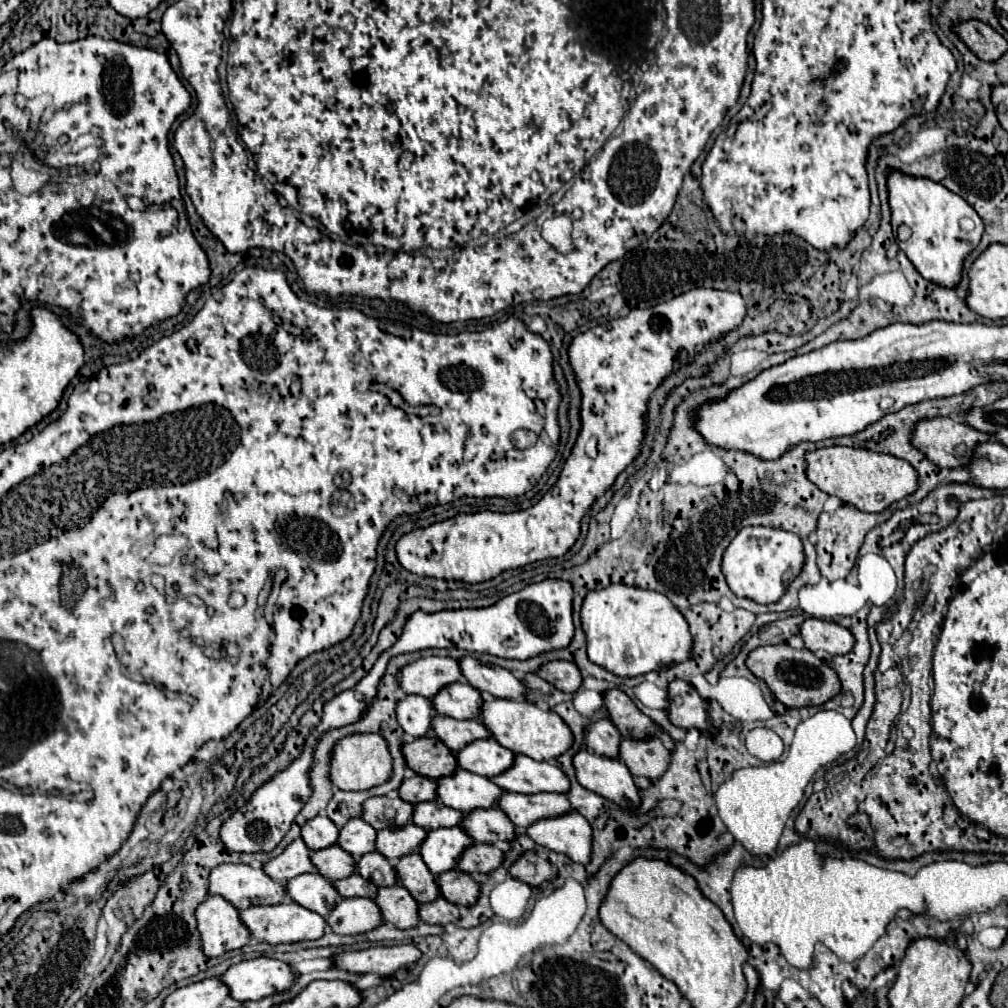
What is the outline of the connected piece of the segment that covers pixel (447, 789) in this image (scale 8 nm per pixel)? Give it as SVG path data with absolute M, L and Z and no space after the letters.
M459 768L453 776L437 780L437 796L445 806L461 812L473 812L475 808L493 808L503 794L503 788L491 784L489 778Z

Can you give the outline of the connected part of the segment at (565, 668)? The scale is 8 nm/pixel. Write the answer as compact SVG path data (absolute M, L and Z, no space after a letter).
M565 660L549 662L549 664L541 666L537 674L563 692L577 692L583 682L583 676L581 676L577 664L571 664Z

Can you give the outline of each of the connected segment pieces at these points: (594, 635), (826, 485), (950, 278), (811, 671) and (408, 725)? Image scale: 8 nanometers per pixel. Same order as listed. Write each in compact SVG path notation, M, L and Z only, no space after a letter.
M625 584L589 592L581 608L581 622L587 634L589 660L621 678L681 664L691 656L691 644L695 644L687 620L663 594Z
M831 446L807 452L807 478L817 484L819 490L841 498L845 504L851 504L865 512L883 512L891 504L899 502L905 496L911 496L919 488L919 474L915 468L901 458L889 454L877 454L863 448Z
M891 172L887 186L893 228L901 224L911 228L911 238L899 248L925 280L943 288L955 288L961 282L963 260L977 248L983 234L983 220L979 214L961 196L927 178L909 178L901 172Z
M789 644L761 646L749 654L747 666L755 676L767 682L775 698L787 708L821 706L839 694L839 676L835 676L835 670L807 648L795 650Z
M407 696L397 704L397 720L405 734L421 738L431 732L433 704L425 696Z

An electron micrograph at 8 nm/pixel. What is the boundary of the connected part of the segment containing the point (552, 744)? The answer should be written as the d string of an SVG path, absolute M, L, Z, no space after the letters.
M489 698L481 706L481 722L493 732L495 740L515 754L525 754L533 760L555 760L573 744L573 732L551 710L541 710L527 700L499 700Z

